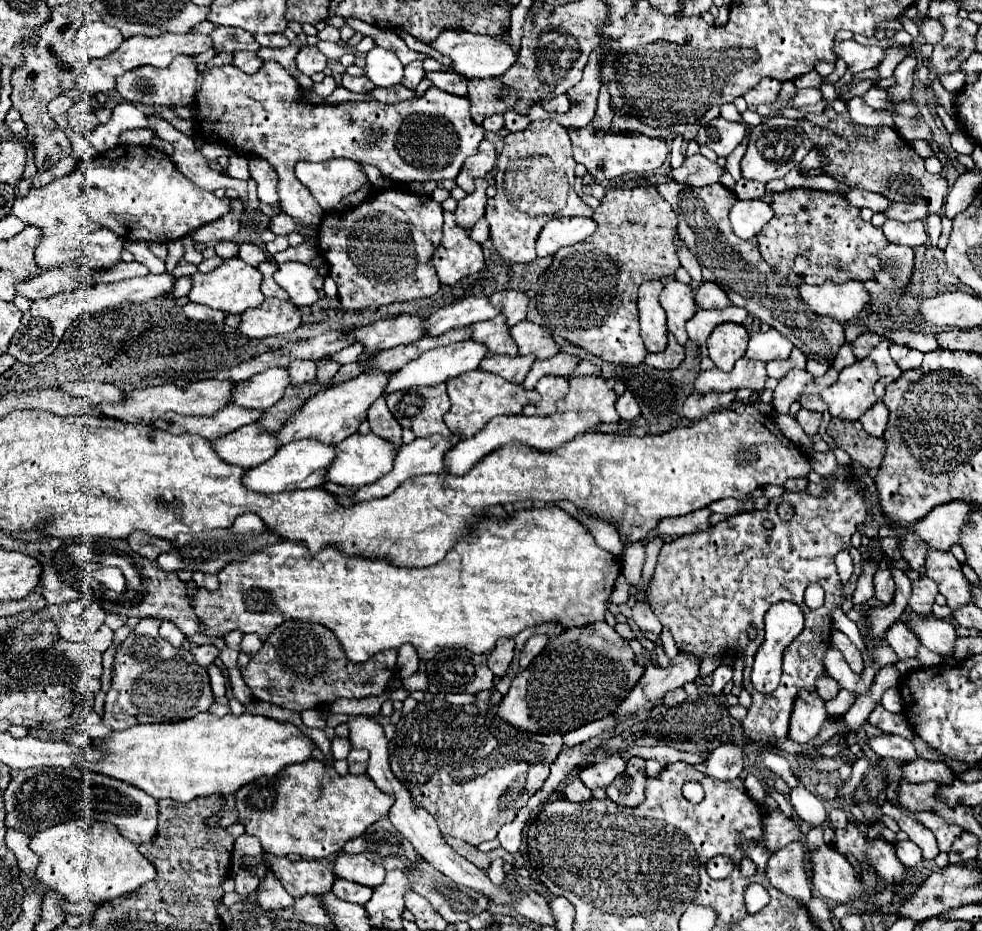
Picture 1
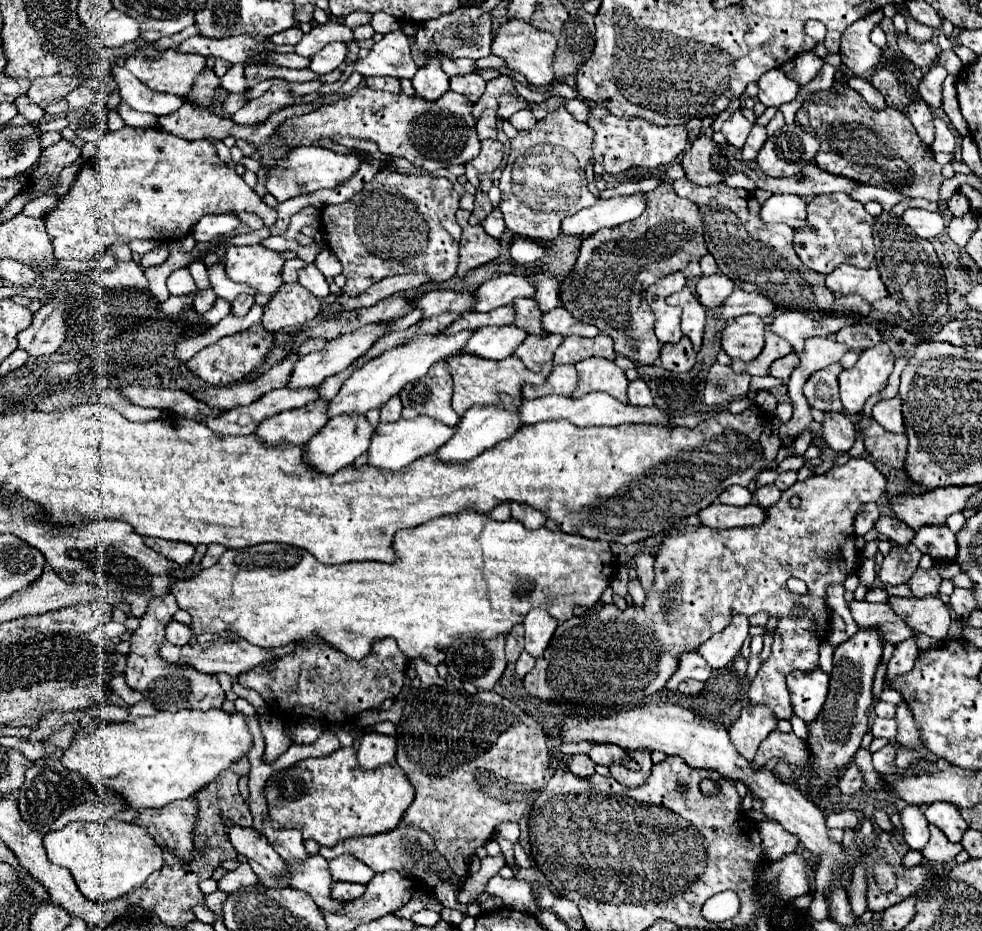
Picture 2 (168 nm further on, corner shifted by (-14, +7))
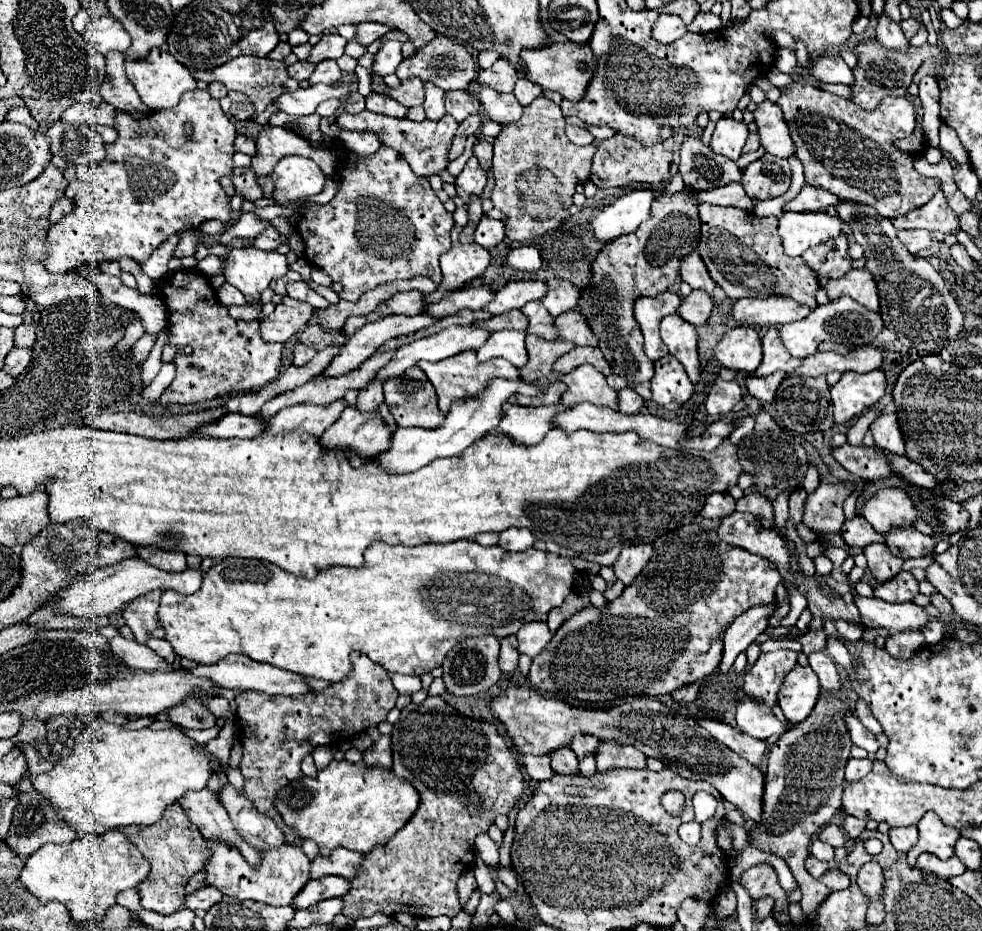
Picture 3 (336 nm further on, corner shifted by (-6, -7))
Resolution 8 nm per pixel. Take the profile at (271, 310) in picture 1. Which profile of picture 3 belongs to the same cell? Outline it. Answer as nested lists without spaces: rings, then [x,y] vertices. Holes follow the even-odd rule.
[[[284,296],[276,310],[260,322],[260,332],[266,342],[286,342],[290,336],[298,334],[310,320],[314,308],[306,302]]]

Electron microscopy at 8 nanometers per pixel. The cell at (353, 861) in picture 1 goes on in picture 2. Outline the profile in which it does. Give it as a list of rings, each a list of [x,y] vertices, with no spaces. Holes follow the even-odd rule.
[[[344,854],[338,856],[334,860],[328,862],[328,870],[332,872],[332,880],[334,882],[356,882],[356,884],[368,884],[368,880],[372,880],[372,876],[376,876],[372,872],[372,868],[368,868],[364,862]]]

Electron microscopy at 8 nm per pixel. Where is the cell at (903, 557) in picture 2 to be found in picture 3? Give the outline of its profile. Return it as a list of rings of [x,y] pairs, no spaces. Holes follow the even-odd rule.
[[[872,544],[864,548],[864,554],[868,558],[868,568],[878,584],[884,584],[892,578],[896,578],[902,572],[902,558],[896,558],[886,544]]]

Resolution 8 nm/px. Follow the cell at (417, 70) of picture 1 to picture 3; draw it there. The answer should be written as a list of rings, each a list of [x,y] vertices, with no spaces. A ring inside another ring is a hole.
[[[426,82],[424,84],[424,94],[426,94],[426,100],[424,100],[424,110],[426,110],[426,118],[428,120],[436,120],[440,116],[446,114],[444,110],[444,90],[440,90],[438,86],[432,86],[432,82]]]

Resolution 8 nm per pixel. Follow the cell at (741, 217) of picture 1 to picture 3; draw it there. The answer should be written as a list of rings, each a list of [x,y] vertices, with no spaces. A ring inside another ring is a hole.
[[[784,212],[778,220],[778,238],[788,256],[800,256],[810,246],[836,238],[842,232],[840,220],[826,212]]]

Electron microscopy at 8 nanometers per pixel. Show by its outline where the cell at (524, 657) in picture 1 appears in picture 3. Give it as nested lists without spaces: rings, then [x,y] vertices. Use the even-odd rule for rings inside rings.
[[[530,622],[530,624],[526,624],[518,630],[516,638],[518,638],[518,644],[520,644],[518,646],[520,654],[534,658],[546,648],[546,644],[552,638],[552,632],[548,630],[546,622]]]

